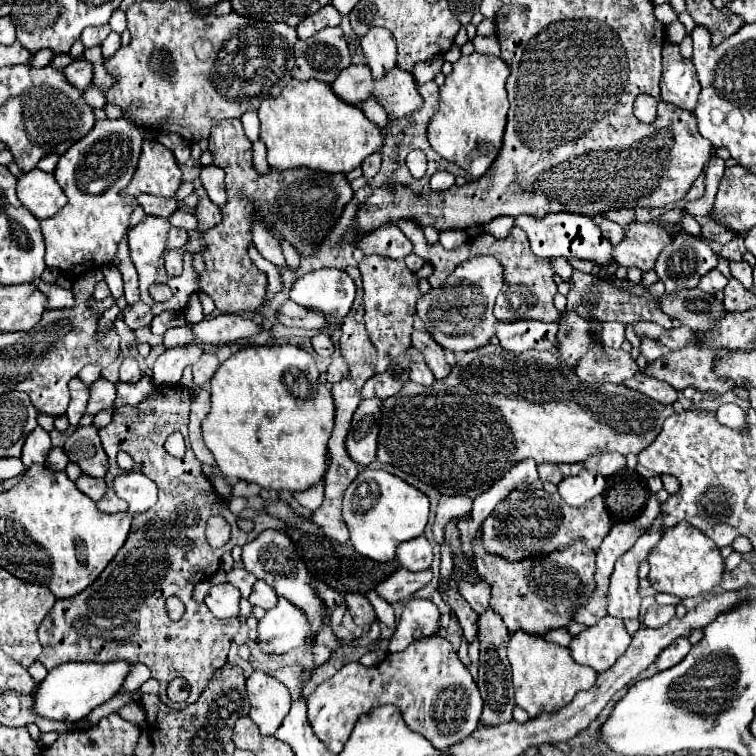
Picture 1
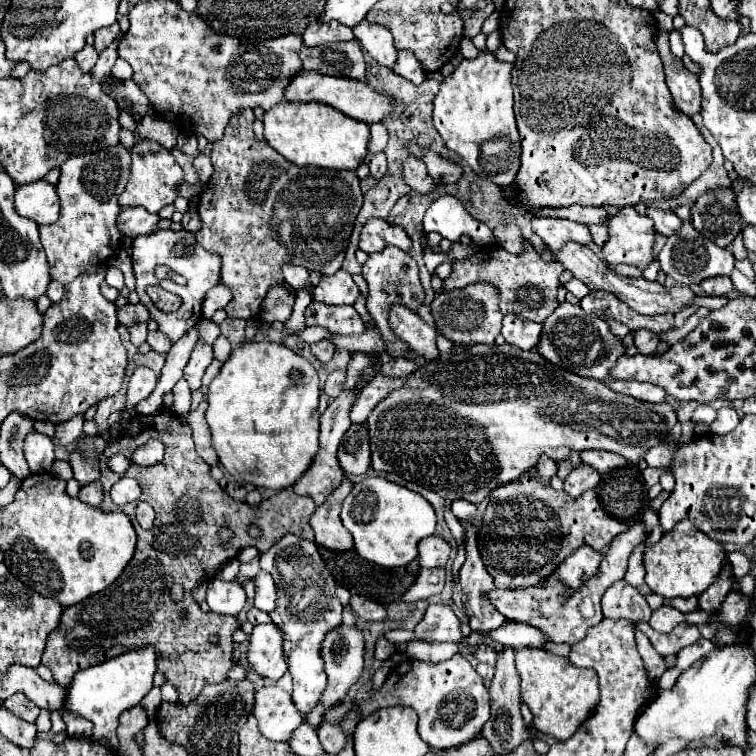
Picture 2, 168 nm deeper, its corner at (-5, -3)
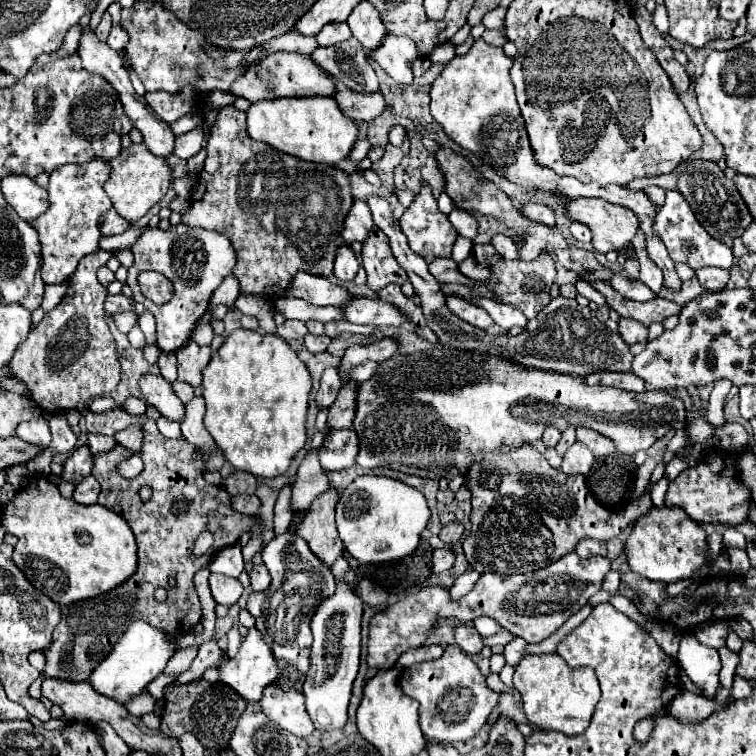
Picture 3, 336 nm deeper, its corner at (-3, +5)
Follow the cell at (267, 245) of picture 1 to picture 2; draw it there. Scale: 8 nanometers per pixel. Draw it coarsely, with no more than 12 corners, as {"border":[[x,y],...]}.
{"border":[[293,264],[283,266],[285,282],[293,290],[305,288],[313,296],[309,272]]}

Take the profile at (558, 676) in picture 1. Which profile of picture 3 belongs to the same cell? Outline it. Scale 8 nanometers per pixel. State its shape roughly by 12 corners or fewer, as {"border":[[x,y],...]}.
{"border":[[525,654],[515,668],[539,730],[583,734],[599,702],[589,666]]}

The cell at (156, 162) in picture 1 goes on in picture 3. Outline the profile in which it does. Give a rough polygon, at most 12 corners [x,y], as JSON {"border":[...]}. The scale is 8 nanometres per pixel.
{"border":[[143,142],[111,160],[113,208],[135,222],[173,182],[167,158]]}

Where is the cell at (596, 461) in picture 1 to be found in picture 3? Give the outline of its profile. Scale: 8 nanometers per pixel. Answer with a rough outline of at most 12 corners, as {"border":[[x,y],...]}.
{"border":[[577,430],[583,442],[597,458],[615,452],[609,438],[593,430]]}

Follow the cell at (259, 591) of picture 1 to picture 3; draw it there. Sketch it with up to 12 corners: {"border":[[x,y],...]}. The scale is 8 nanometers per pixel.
{"border":[[259,564],[251,570],[251,586],[265,592],[271,586],[269,570]]}

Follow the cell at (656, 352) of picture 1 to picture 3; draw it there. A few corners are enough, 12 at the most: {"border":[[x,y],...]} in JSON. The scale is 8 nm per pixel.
{"border":[[631,318],[619,320],[627,344],[645,344],[649,330]]}

